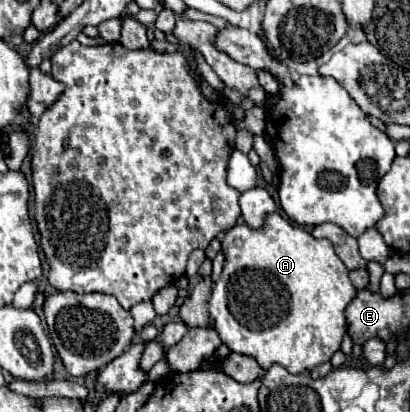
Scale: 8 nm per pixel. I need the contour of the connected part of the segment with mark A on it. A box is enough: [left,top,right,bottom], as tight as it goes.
[210,212,356,374]

